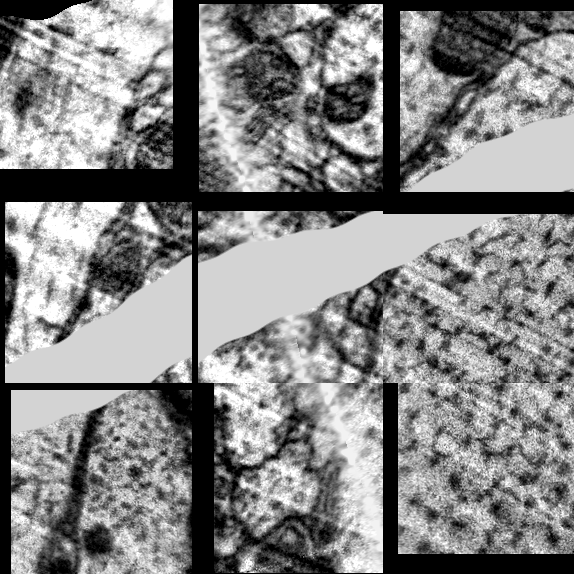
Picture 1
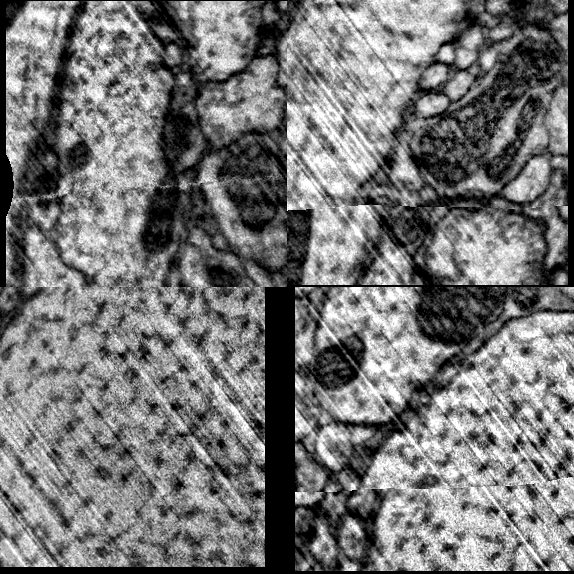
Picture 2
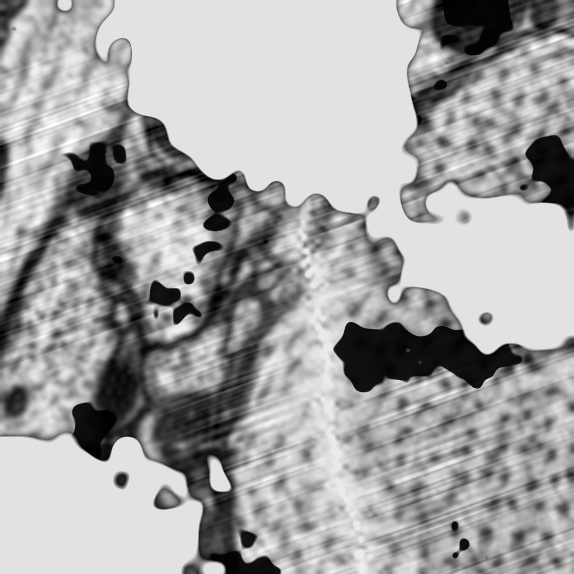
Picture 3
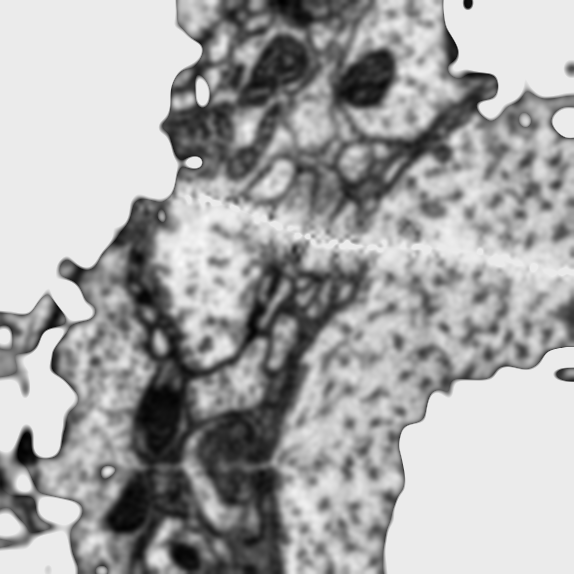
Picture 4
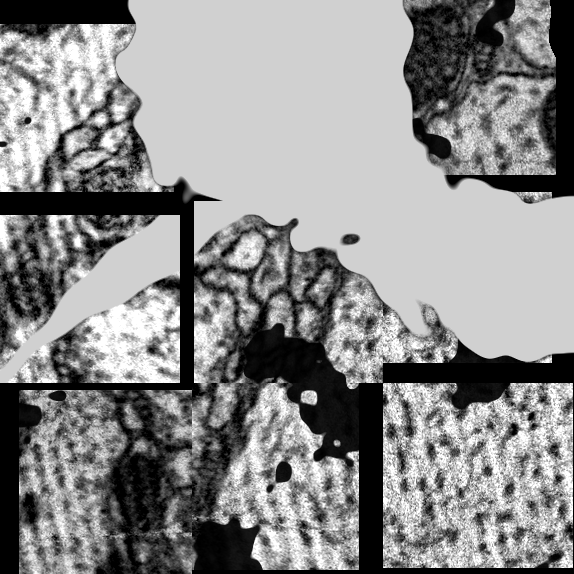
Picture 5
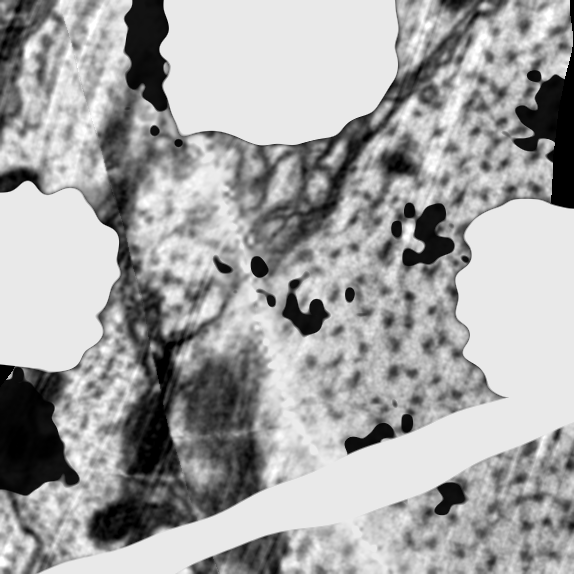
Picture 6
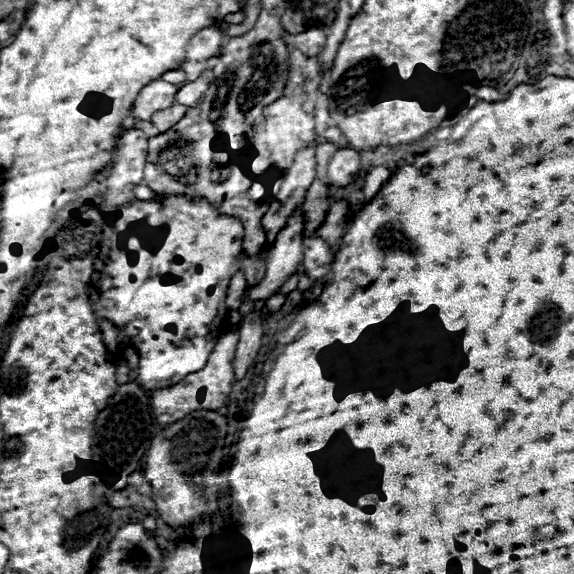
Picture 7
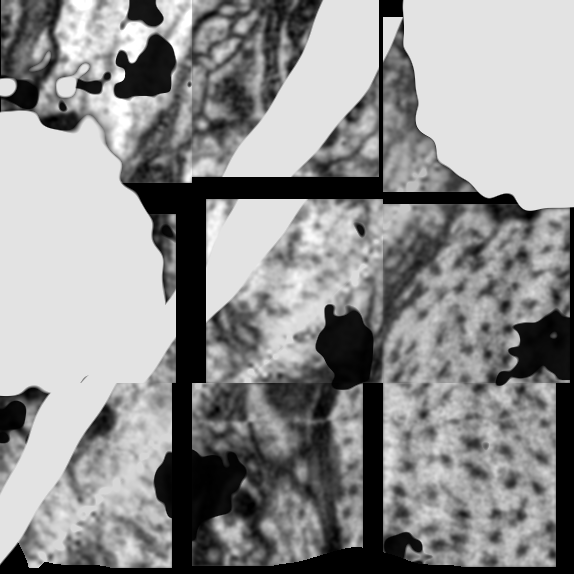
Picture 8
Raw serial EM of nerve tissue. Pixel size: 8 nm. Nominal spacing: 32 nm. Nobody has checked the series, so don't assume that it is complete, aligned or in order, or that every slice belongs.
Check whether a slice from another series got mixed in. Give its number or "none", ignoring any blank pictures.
none

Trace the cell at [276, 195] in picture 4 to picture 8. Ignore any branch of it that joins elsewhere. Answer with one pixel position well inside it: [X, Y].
[374, 150]

